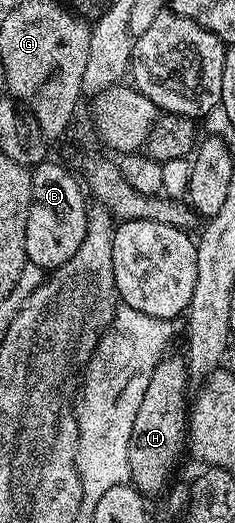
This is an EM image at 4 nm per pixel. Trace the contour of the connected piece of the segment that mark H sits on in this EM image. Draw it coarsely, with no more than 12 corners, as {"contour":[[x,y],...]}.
{"contour":[[186,359],[156,364],[128,448],[144,496],[171,485],[188,424]]}

